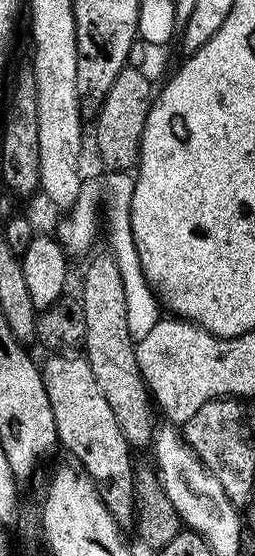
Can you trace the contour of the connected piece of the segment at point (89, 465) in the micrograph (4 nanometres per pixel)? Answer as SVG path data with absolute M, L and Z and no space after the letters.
M57 352L41 366L43 388L51 400L51 413L55 415L55 428L60 449L66 450L72 461L97 487L101 501L118 523L132 519L135 514L135 465L129 459L131 447L115 420L115 412L107 404L99 389L91 364L84 356L72 358L72 353Z

